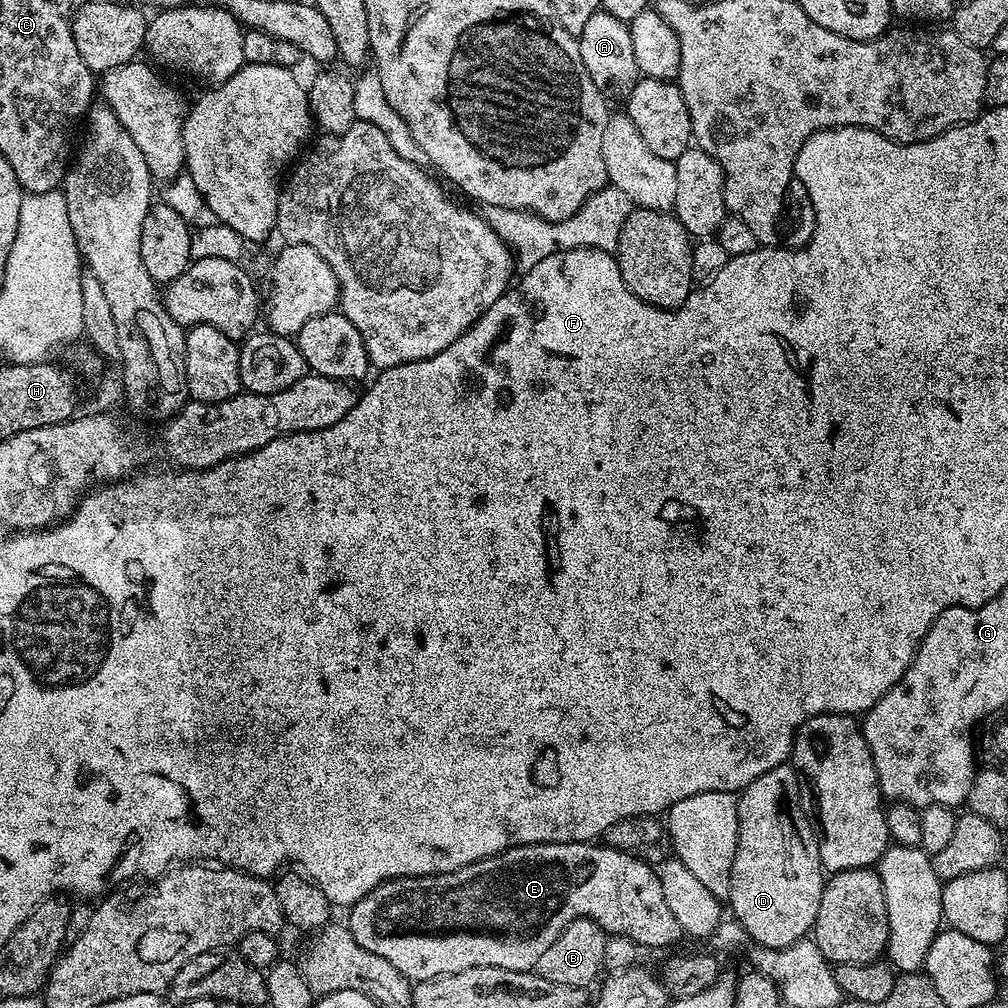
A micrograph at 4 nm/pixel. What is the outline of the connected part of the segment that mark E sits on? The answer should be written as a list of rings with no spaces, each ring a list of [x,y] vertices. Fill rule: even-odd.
[[[566,842],[565,844],[519,844],[513,848],[507,848],[505,852],[499,852],[496,856],[487,856],[473,864],[462,866],[453,872],[443,872],[437,876],[400,876],[396,880],[388,880],[379,884],[370,894],[366,894],[361,900],[351,905],[352,912],[346,919],[346,927],[352,931],[358,946],[371,950],[386,962],[390,962],[410,982],[432,980],[436,976],[446,974],[458,974],[458,970],[470,970],[474,966],[498,966],[502,970],[518,970],[519,972],[531,972],[536,967],[538,958],[550,950],[550,942],[562,934],[562,930],[568,925],[569,920],[593,920],[596,925],[603,928],[605,933],[614,936],[625,936],[634,943],[648,948],[664,948],[672,944],[676,939],[681,939],[682,933],[678,921],[674,919],[674,913],[670,911],[666,897],[662,894],[662,882],[657,869],[643,858],[637,858],[632,854],[625,854],[619,848],[610,848],[603,842]]]

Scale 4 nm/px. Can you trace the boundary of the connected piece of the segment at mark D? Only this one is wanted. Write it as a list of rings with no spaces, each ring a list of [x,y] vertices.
[[[782,763],[746,785],[739,793],[736,805],[738,846],[734,854],[727,903],[732,904],[731,915],[747,930],[749,941],[764,948],[785,948],[805,939],[815,929],[818,902],[822,902],[826,873],[820,865],[817,829],[813,821],[811,824],[804,817],[804,808],[800,805],[800,784],[802,788],[802,780],[796,769]]]

